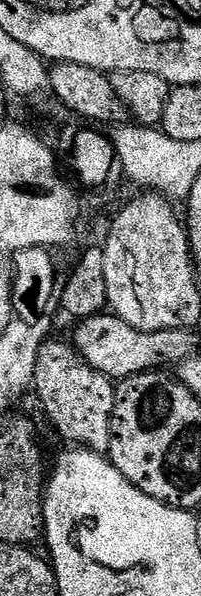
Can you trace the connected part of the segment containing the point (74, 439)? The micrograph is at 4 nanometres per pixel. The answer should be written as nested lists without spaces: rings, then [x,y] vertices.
[[[55,336],[41,344],[33,392],[43,401],[48,420],[67,444],[96,452],[106,451],[111,442],[116,389],[116,383],[89,366],[70,341],[62,342]]]

